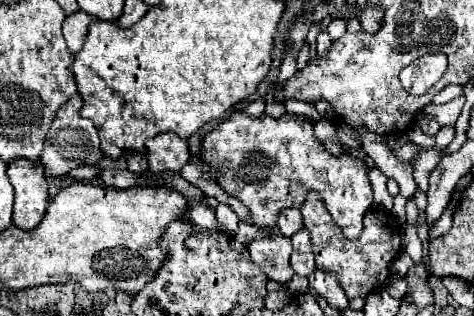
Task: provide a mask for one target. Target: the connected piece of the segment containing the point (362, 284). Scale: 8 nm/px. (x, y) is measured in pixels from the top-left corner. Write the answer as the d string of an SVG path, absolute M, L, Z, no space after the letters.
M309 196L301 208L301 214L305 228L311 234L317 268L323 272L333 272L349 300L357 296L365 298L377 286L383 286L387 282L387 278L391 276L391 262L401 252L399 224L391 212L385 212L381 208L371 208L365 216L363 234L355 242L343 238L339 228L335 228L335 222L331 220L327 208L323 208L323 200L319 200L319 196Z

